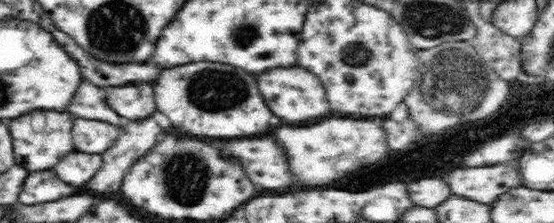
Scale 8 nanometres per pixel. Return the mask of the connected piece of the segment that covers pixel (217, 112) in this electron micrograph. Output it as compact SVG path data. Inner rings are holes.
M201 61L166 68L153 90L157 110L167 114L173 126L193 136L239 138L271 128L273 112L259 92L257 78L230 64Z

